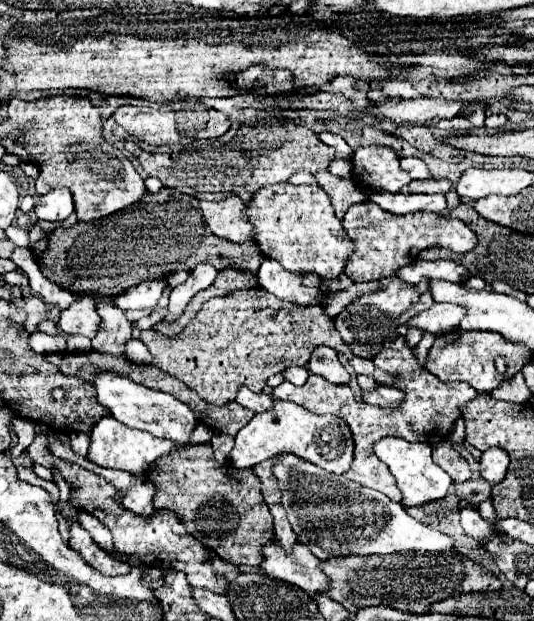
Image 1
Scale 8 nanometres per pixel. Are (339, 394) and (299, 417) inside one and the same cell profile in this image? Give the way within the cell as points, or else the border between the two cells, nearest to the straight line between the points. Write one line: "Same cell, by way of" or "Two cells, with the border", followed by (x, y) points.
Two cells, with the border (260, 413), (271, 409), (275, 400), (293, 401), (298, 405), (303, 405), (309, 412), (317, 413), (318, 415), (336, 414), (349, 425), (352, 433)

